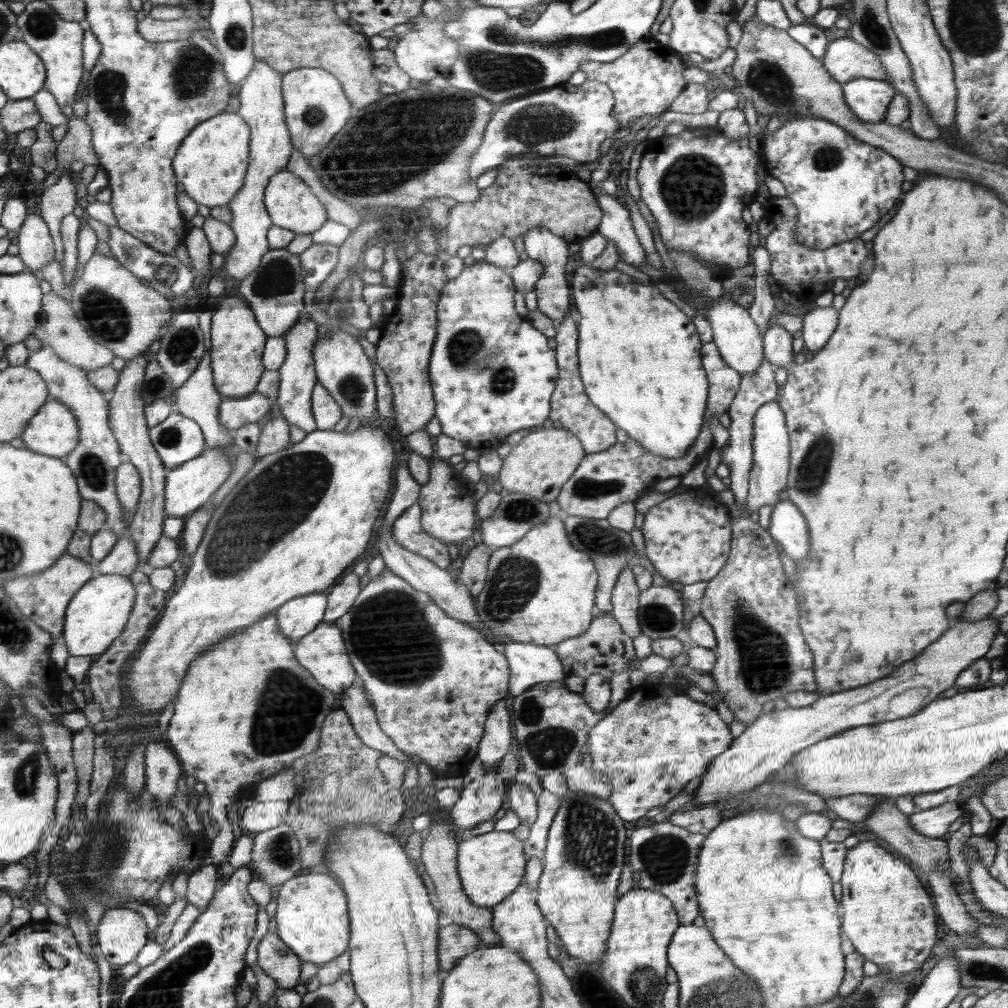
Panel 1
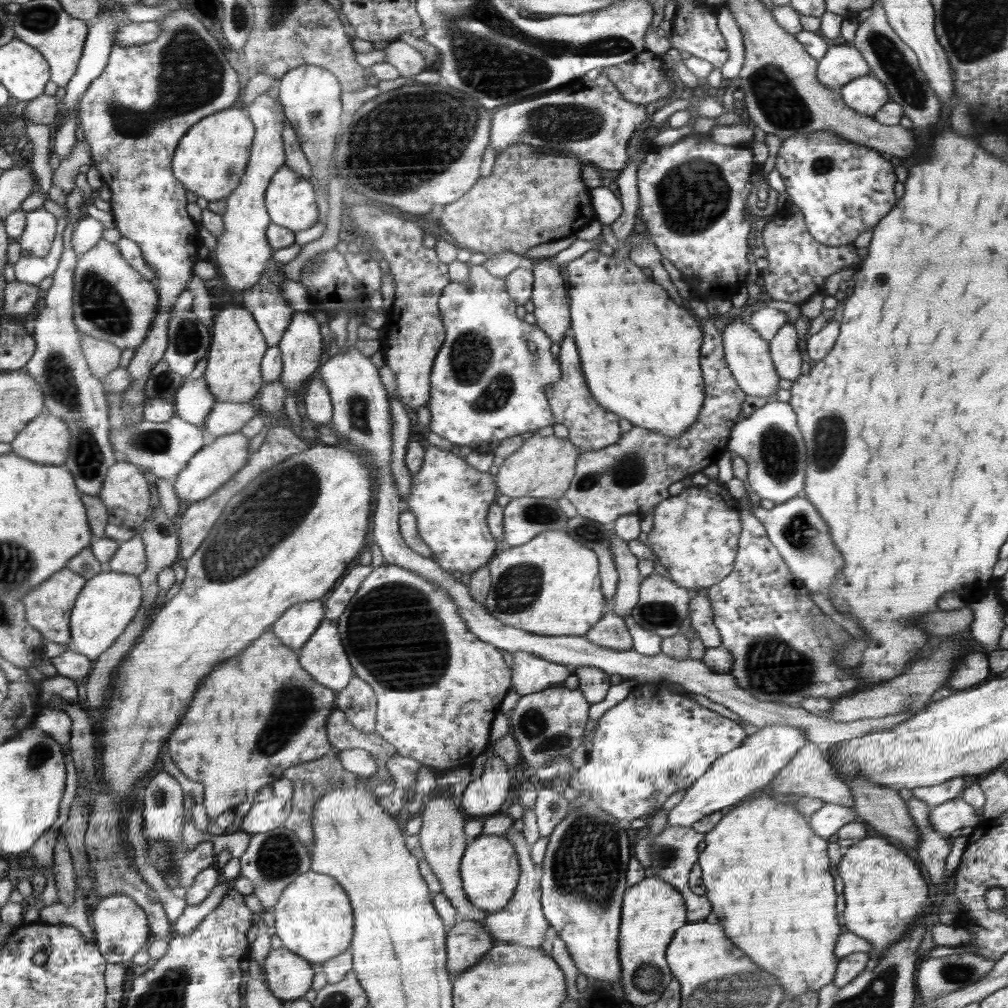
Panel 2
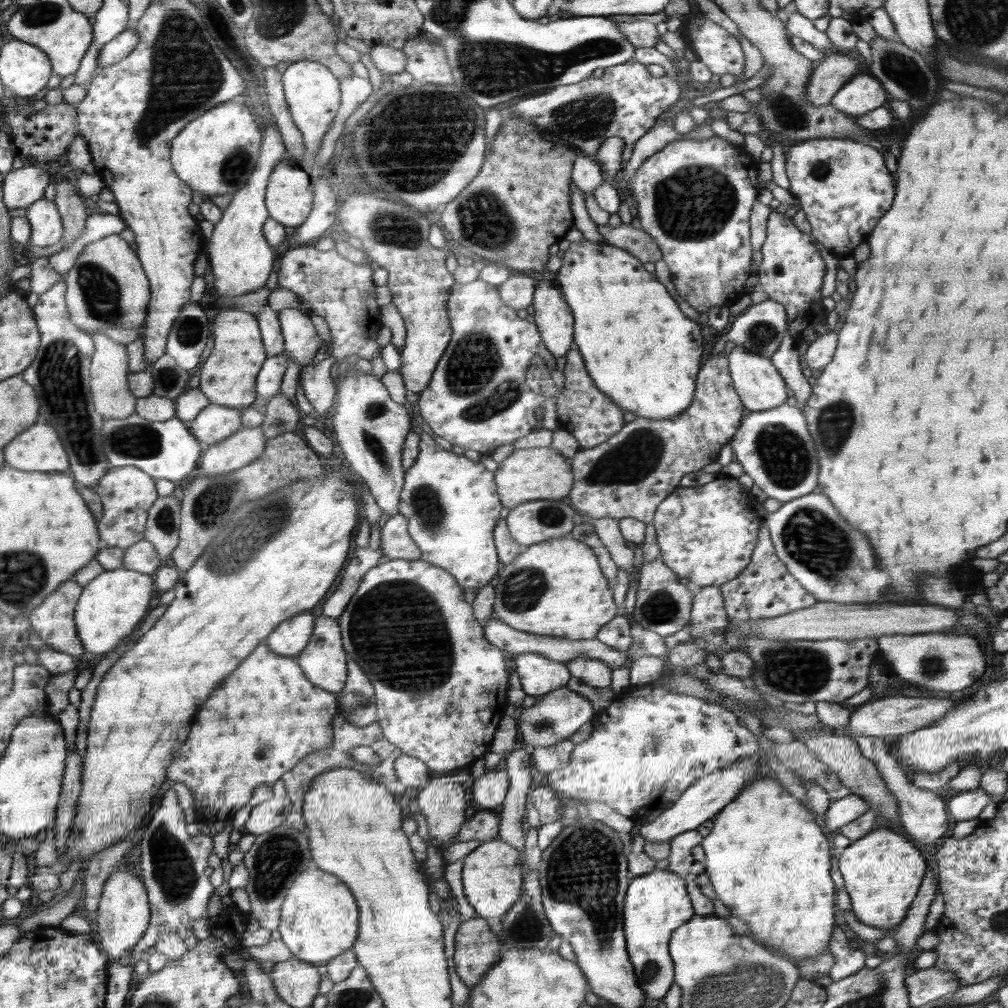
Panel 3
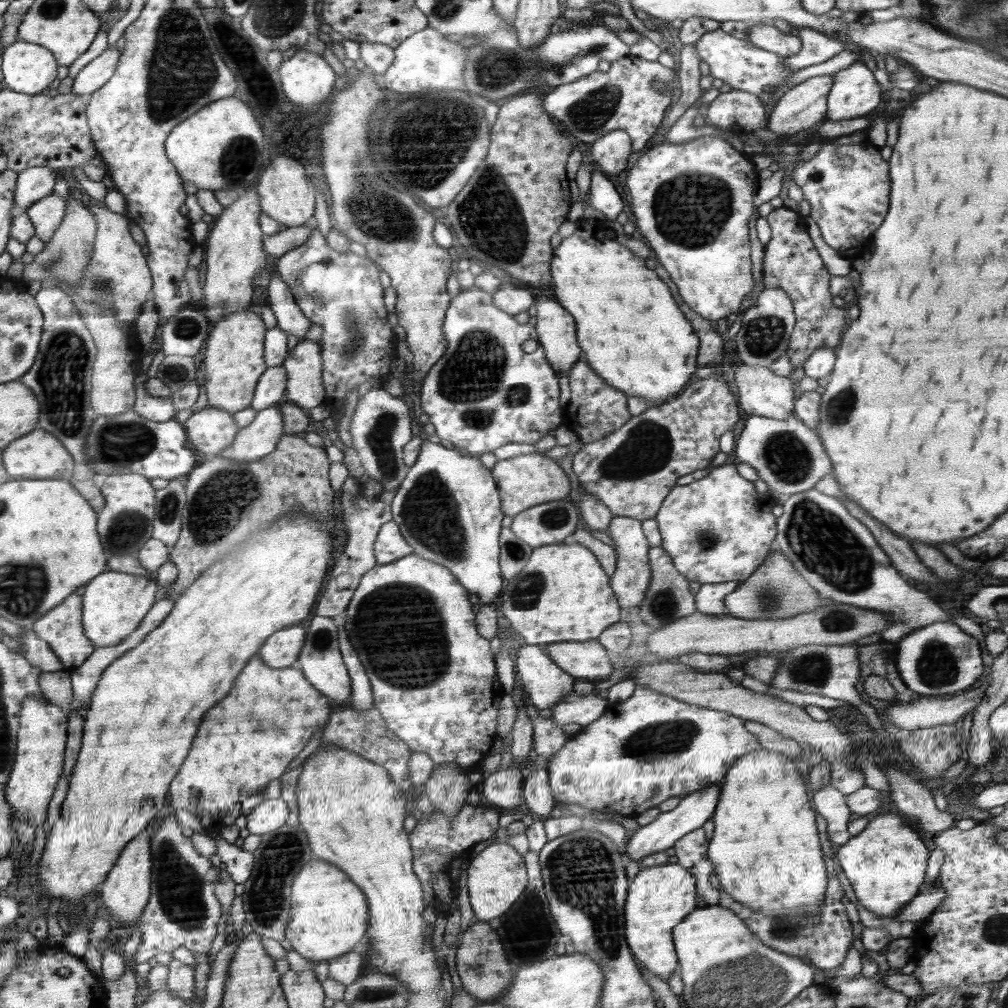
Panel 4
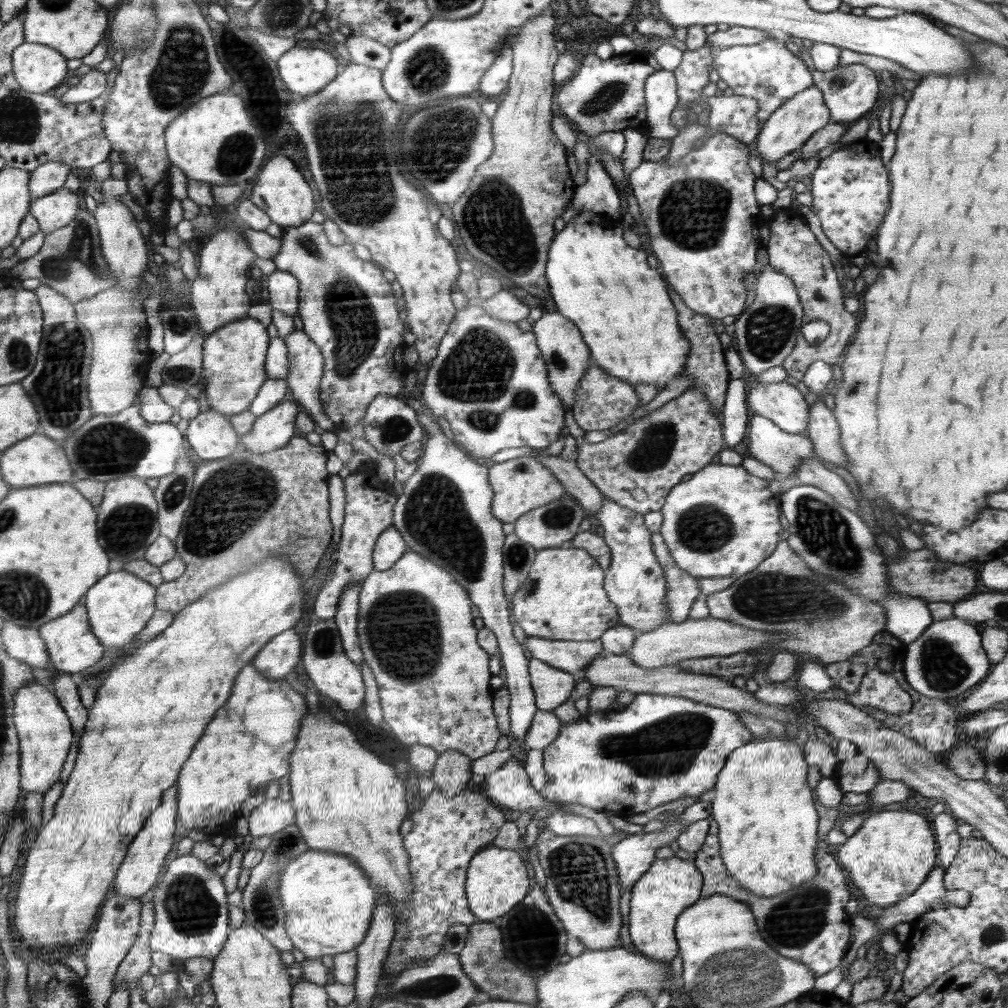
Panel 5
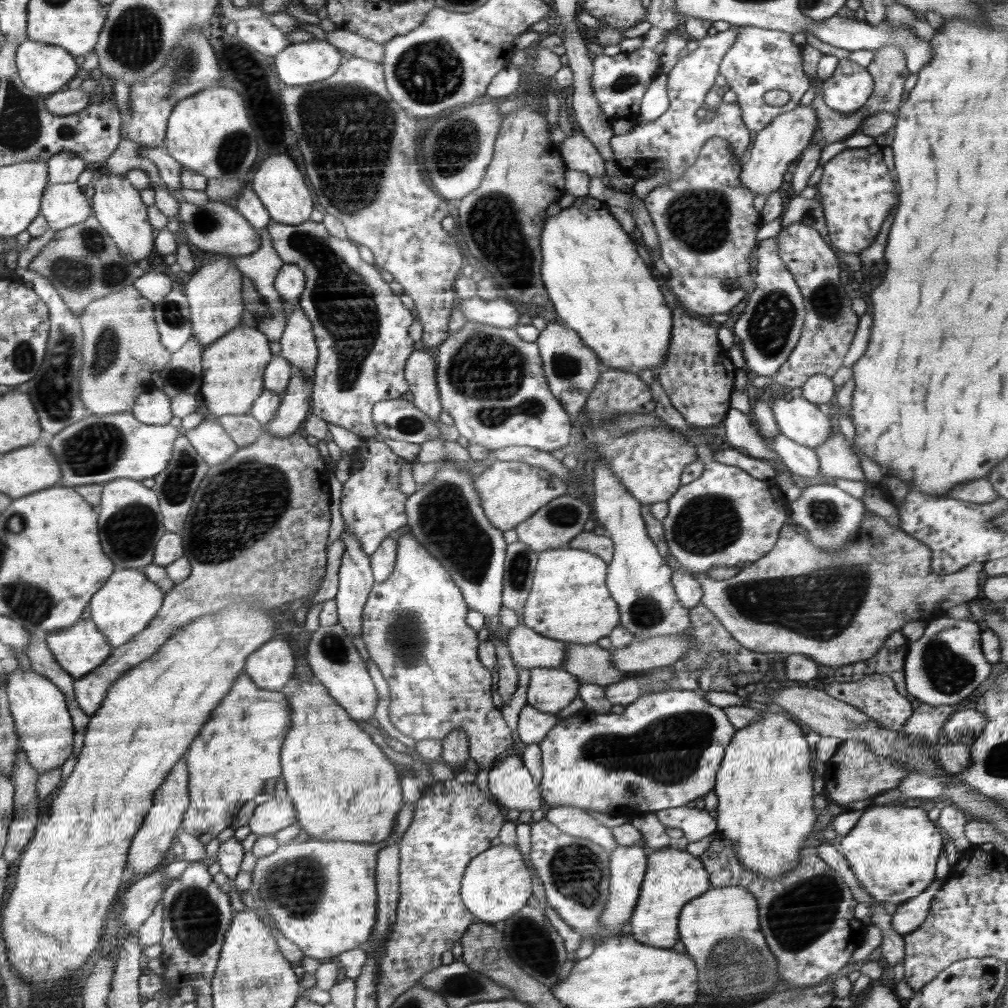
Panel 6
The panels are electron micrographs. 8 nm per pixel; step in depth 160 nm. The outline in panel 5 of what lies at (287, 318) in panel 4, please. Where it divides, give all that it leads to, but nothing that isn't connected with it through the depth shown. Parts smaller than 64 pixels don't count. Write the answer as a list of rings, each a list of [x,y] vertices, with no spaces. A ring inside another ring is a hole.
[[[276,269],[264,278],[272,310],[283,312],[292,318],[300,310],[300,284],[297,276]]]

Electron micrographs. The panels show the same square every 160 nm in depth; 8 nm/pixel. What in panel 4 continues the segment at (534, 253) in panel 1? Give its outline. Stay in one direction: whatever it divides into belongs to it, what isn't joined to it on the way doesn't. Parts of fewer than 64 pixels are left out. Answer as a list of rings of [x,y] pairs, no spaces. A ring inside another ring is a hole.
[[[540,292],[537,310],[537,331],[540,333],[545,357],[559,375],[568,375],[579,362],[581,346],[576,342],[574,317],[562,304],[556,301],[551,292]]]

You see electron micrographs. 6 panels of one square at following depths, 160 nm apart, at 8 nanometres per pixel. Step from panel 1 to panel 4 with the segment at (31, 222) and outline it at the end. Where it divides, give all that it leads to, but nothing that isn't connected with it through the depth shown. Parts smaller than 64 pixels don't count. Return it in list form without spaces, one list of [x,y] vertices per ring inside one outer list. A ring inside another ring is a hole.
[[[51,194],[32,204],[24,213],[30,217],[35,228],[35,235],[46,242],[61,226],[66,212],[66,200]]]

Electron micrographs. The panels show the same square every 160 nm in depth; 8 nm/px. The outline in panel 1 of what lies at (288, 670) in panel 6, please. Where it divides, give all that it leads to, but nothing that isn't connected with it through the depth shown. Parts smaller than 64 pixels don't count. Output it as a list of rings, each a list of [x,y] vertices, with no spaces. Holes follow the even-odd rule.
[[[320,592],[289,600],[276,611],[281,633],[297,643],[323,623],[326,608],[328,596]]]

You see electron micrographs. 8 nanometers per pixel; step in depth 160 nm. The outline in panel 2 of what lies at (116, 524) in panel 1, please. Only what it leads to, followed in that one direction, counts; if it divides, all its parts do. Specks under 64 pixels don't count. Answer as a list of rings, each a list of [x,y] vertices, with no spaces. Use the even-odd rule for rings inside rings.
[[[76,187],[67,197],[69,210],[64,230],[64,251],[58,266],[52,274],[53,282],[43,298],[43,306],[35,316],[34,336],[38,336],[38,356],[35,354],[23,368],[34,377],[45,395],[45,412],[59,416],[69,427],[71,436],[69,456],[65,465],[76,477],[77,488],[83,495],[100,496],[104,486],[108,466],[116,460],[112,456],[112,446],[108,442],[110,420],[108,402],[104,400],[104,389],[100,380],[93,375],[88,360],[80,348],[81,333],[73,320],[73,284],[79,255],[71,247],[71,238],[76,223],[80,220],[80,205],[86,199],[82,188]]]

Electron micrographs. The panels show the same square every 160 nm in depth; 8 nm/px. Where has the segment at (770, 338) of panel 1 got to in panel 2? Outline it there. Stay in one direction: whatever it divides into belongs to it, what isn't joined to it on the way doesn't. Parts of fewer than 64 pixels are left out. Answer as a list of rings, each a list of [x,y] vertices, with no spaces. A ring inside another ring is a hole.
[[[786,325],[769,342],[773,363],[780,378],[784,380],[796,380],[803,372],[798,341],[794,326]]]

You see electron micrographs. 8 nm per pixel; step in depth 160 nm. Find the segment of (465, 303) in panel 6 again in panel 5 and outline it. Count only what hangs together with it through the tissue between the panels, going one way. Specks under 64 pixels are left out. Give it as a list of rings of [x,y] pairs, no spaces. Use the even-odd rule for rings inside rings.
[[[503,289],[498,294],[477,302],[490,316],[498,320],[518,323],[528,316],[528,306],[522,304],[519,299],[516,300],[509,291],[506,292]]]

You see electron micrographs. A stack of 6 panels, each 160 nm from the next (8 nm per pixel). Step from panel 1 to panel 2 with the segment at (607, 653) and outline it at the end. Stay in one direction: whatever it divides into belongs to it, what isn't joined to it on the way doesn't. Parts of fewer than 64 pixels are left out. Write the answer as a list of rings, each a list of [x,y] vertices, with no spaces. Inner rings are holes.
[[[613,612],[602,617],[585,636],[590,643],[607,649],[627,651],[633,648],[633,638],[623,618]]]

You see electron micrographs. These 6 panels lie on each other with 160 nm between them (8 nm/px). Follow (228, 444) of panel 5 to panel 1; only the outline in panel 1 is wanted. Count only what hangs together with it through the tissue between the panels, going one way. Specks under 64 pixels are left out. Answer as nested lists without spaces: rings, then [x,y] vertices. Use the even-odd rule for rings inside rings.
[[[257,391],[238,398],[225,398],[220,406],[220,423],[230,429],[256,423],[269,412],[273,404],[274,400]]]

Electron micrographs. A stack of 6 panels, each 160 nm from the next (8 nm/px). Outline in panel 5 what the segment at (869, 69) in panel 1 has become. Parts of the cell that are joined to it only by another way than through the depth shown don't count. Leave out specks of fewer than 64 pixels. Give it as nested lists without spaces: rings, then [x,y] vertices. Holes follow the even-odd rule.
[[[814,84],[806,88],[806,91],[794,95],[782,104],[769,119],[762,124],[758,138],[756,138],[756,150],[760,154],[761,159],[766,164],[775,165],[776,160],[784,158],[786,154],[791,154],[792,150],[804,146],[814,133],[825,128],[826,124],[832,120],[828,118],[828,108],[824,106],[825,94]]]

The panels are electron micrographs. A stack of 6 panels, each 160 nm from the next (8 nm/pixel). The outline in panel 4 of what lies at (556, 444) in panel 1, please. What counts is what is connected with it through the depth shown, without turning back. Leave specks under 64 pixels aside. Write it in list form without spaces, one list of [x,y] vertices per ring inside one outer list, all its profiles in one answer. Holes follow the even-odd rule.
[[[543,453],[519,455],[514,458],[499,460],[492,469],[497,484],[500,486],[502,512],[506,516],[516,516],[537,504],[560,500],[570,493],[570,478],[560,464]]]

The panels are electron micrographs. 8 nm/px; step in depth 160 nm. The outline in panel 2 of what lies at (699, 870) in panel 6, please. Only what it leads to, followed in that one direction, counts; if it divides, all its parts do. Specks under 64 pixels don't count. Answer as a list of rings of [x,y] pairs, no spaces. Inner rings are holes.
[[[652,875],[633,884],[625,895],[623,919],[619,935],[619,959],[621,960],[621,984],[625,996],[636,1005],[656,1002],[673,979],[666,956],[668,943],[674,933],[688,922],[685,897],[673,884]]]

